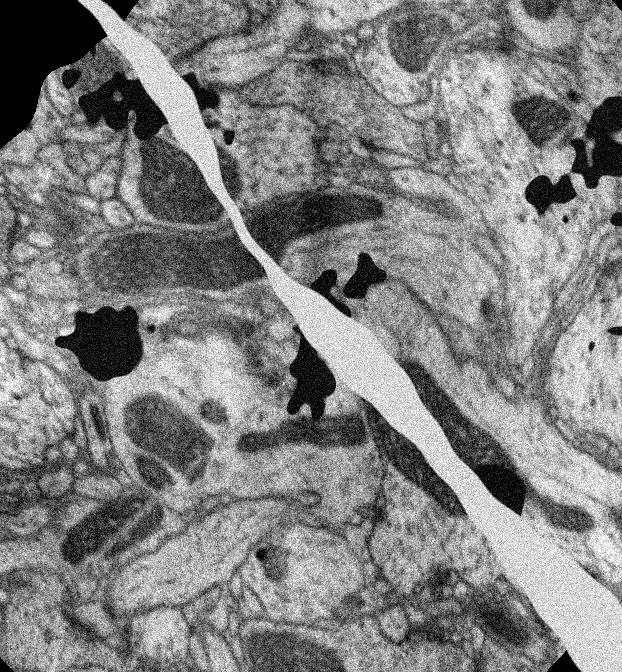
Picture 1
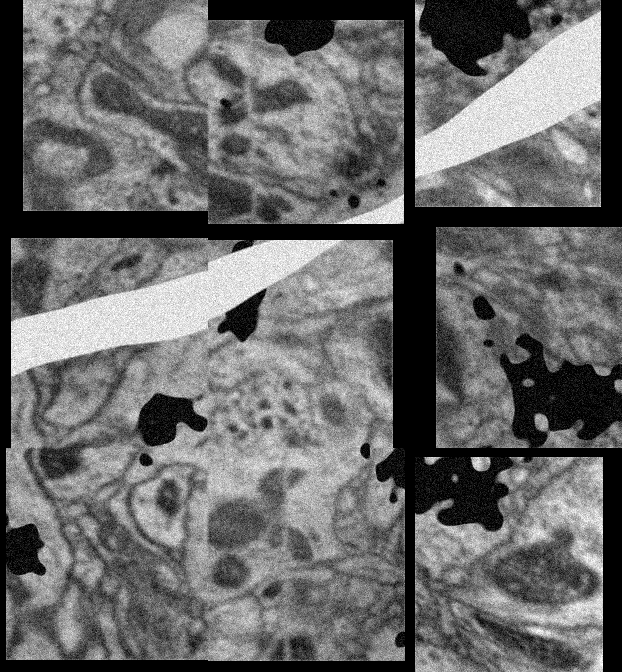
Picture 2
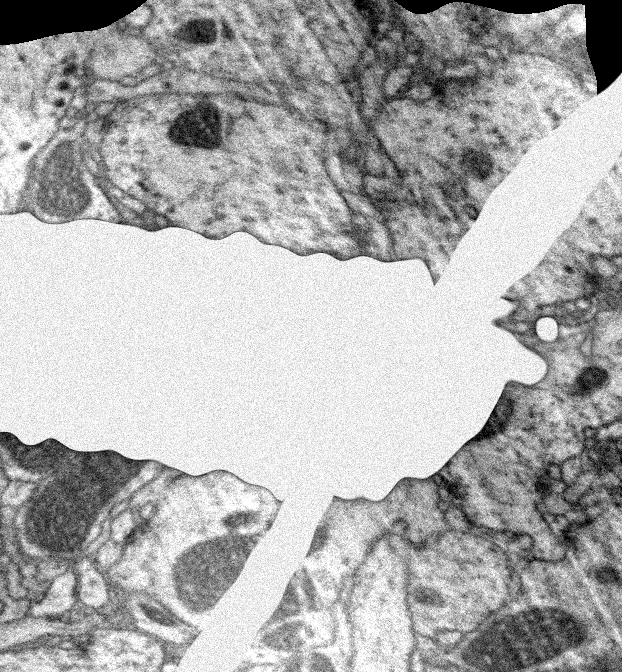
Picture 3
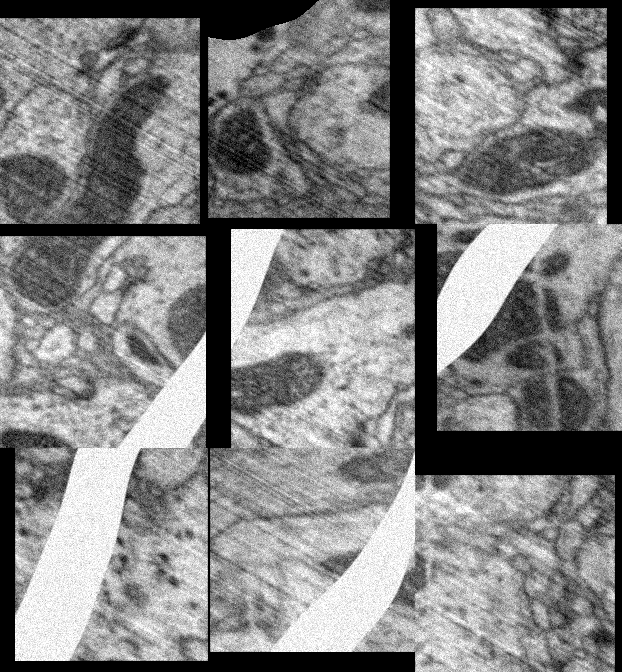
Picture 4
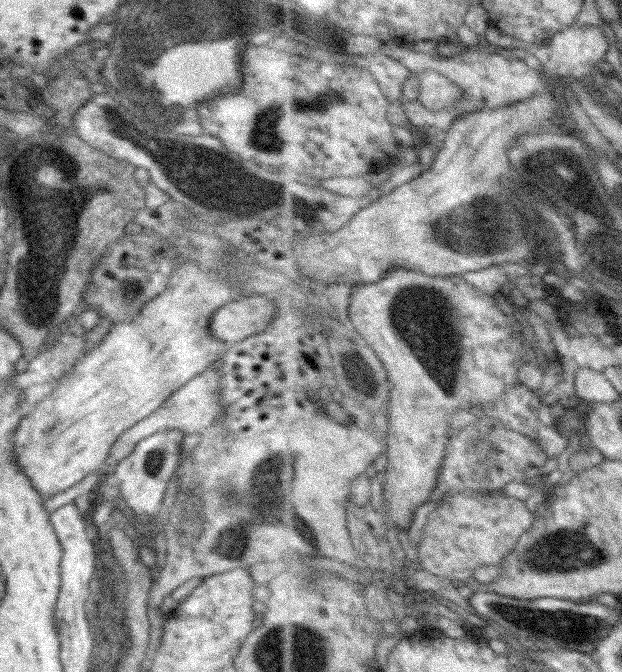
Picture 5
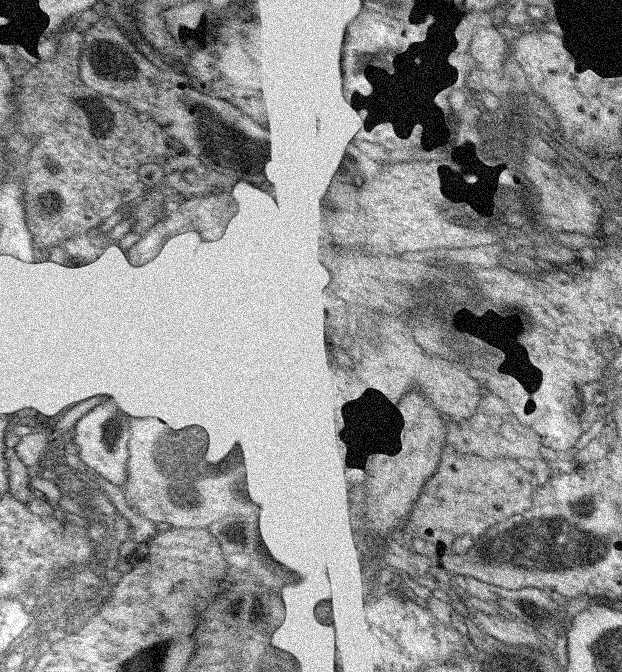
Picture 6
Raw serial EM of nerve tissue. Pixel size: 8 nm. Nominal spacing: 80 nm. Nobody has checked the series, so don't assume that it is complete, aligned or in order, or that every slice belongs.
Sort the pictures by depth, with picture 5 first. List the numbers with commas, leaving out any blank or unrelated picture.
5, 2, 6, 4, 3, 1

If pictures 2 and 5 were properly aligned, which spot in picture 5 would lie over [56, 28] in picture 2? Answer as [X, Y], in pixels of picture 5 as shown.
[60, 52]

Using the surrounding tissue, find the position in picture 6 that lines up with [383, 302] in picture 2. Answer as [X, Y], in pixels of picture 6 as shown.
[446, 256]

